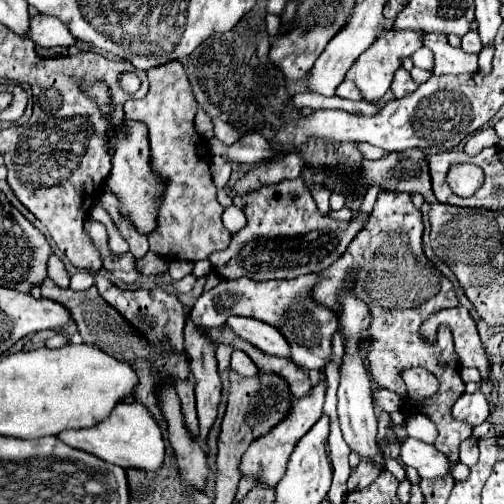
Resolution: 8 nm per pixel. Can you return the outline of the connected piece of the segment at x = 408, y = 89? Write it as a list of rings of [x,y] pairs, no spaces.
[[[398,69],[396,75],[394,75],[394,81],[392,81],[392,93],[394,93],[394,97],[396,99],[404,97],[404,95],[412,93],[414,89],[416,89],[416,83],[412,81],[410,73],[404,71],[404,69]]]

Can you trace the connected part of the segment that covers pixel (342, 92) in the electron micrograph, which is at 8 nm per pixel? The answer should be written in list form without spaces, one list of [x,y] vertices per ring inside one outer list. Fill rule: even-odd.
[[[342,81],[342,85],[336,89],[336,95],[338,97],[342,97],[342,99],[354,99],[354,101],[358,101],[358,99],[362,99],[360,97],[360,91],[356,89],[356,85],[352,83],[352,81]]]

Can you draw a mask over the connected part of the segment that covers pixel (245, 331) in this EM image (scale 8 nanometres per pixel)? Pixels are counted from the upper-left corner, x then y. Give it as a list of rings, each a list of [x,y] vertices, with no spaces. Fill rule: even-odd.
[[[228,317],[226,325],[242,339],[246,339],[248,343],[256,345],[258,349],[262,349],[268,355],[282,355],[282,357],[290,357],[288,351],[288,343],[284,339],[284,335],[274,329],[268,323],[262,323],[258,319],[248,319],[248,317]]]

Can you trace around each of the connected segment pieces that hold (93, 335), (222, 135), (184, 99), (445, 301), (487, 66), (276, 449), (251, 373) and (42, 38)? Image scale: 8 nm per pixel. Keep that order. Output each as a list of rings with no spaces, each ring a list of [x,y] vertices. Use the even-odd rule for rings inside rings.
[[[46,277],[40,283],[40,291],[42,291],[44,297],[62,303],[70,311],[72,319],[76,319],[78,333],[82,335],[84,343],[96,345],[102,351],[106,351],[108,355],[112,355],[112,357],[116,357],[120,361],[128,361],[136,369],[136,373],[140,377],[140,383],[136,387],[134,397],[152,411],[152,415],[160,423],[160,427],[164,431],[164,437],[166,437],[166,421],[164,421],[164,417],[160,415],[160,411],[156,407],[154,389],[164,379],[178,381],[178,379],[186,379],[190,375],[190,361],[186,357],[186,351],[172,353],[172,345],[168,345],[166,341],[160,341],[160,345],[152,345],[152,341],[144,341],[144,337],[140,337],[140,333],[136,333],[136,329],[132,329],[132,325],[128,325],[128,321],[124,321],[124,317],[120,317],[120,313],[116,309],[112,309],[112,305],[108,305],[100,297],[96,287],[90,287],[86,291],[72,291],[70,287],[68,289],[60,289],[56,283],[52,283],[52,279]]]
[[[212,119],[212,123],[214,123],[214,135],[216,135],[222,143],[232,145],[232,143],[236,143],[236,141],[240,139],[240,135],[238,135],[230,125],[226,125],[224,121],[214,121],[214,119]]]
[[[180,61],[158,65],[146,73],[150,81],[148,95],[140,101],[126,101],[124,113],[128,119],[146,123],[150,135],[150,165],[166,187],[160,199],[156,229],[148,233],[150,251],[168,261],[200,261],[214,251],[226,249],[230,233],[220,219],[224,207],[216,201],[208,145],[194,129],[198,105]]]
[[[380,191],[366,227],[352,239],[352,245],[348,245],[344,257],[340,257],[340,261],[332,263],[332,267],[328,267],[322,273],[312,295],[320,305],[326,305],[332,311],[336,311],[336,297],[340,293],[340,287],[344,285],[344,275],[348,269],[356,267],[354,293],[356,297],[366,301],[372,313],[372,325],[366,331],[366,337],[372,339],[368,347],[370,375],[380,387],[402,395],[404,399],[402,409],[408,411],[414,405],[422,407],[422,413],[430,417],[438,429],[438,439],[434,441],[434,447],[456,463],[460,443],[472,435],[472,425],[456,421],[450,415],[450,407],[464,391],[464,383],[460,379],[460,365],[454,353],[452,333],[446,325],[440,325],[436,341],[430,343],[420,333],[420,327],[428,317],[434,315],[434,311],[455,308],[458,299],[452,291],[452,283],[428,263],[422,251],[422,233],[424,233],[422,213],[412,205],[410,195],[396,191]],[[408,367],[424,367],[430,373],[436,373],[440,389],[432,399],[422,403],[408,401],[406,385],[400,375],[402,369]]]
[[[484,47],[478,55],[478,71],[488,75],[492,69],[492,55],[494,55],[494,47]]]
[[[320,379],[304,397],[290,397],[290,409],[286,417],[280,423],[276,423],[264,437],[258,437],[256,441],[252,441],[252,445],[244,453],[242,463],[240,463],[242,475],[254,475],[258,477],[258,483],[266,483],[266,485],[276,485],[280,477],[284,477],[284,469],[288,465],[288,457],[292,455],[292,449],[296,447],[296,441],[300,441],[300,437],[306,435],[308,429],[322,415],[326,389],[328,389],[328,383]]]
[[[234,351],[232,353],[232,363],[230,363],[230,367],[238,373],[238,375],[242,375],[242,377],[256,377],[258,375],[258,367],[252,363],[252,359],[248,359],[248,355],[246,353],[242,353],[242,351]]]
[[[36,15],[30,19],[28,37],[40,47],[70,47],[76,43],[68,27],[60,19],[48,15]]]

